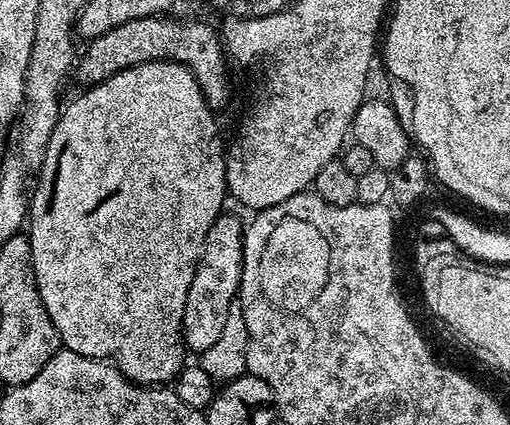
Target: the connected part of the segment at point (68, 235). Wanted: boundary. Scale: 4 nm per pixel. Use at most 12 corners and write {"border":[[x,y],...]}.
{"border":[[191,69],[62,107],[29,198],[66,349],[185,365],[229,194]]}

